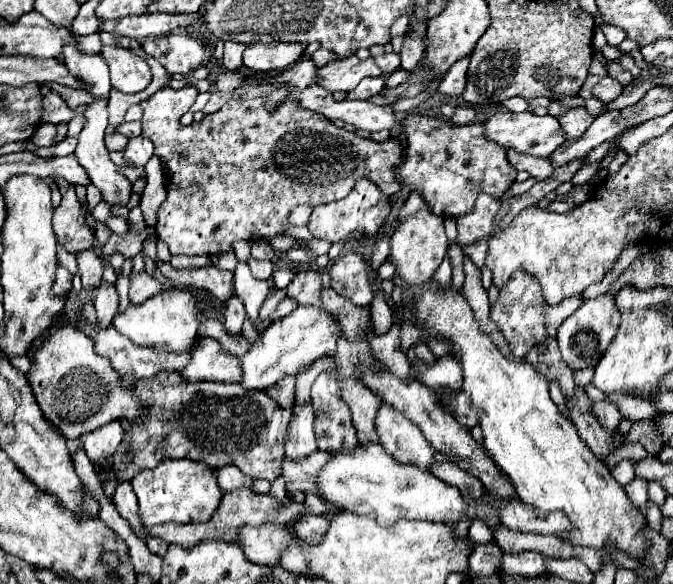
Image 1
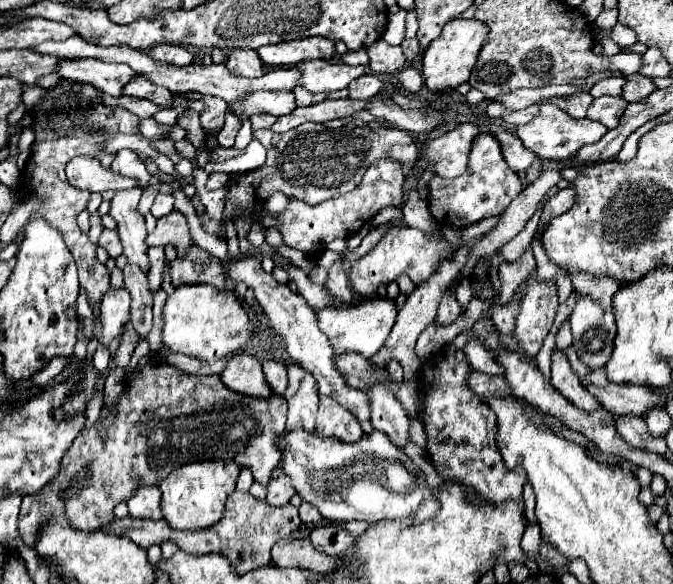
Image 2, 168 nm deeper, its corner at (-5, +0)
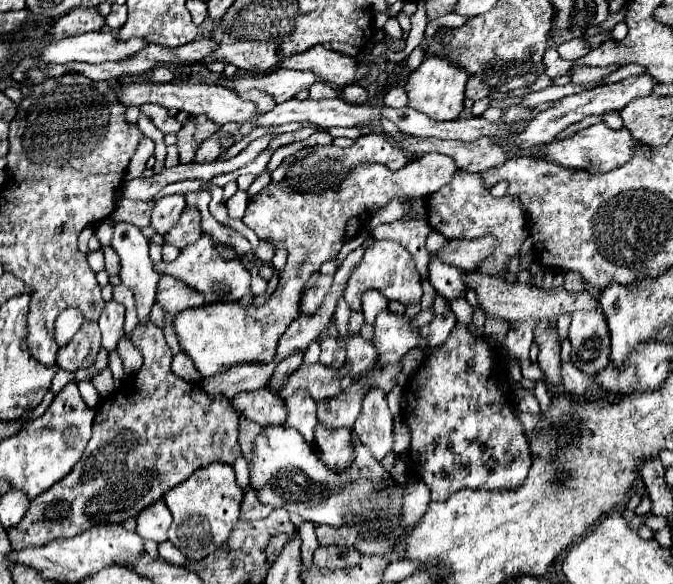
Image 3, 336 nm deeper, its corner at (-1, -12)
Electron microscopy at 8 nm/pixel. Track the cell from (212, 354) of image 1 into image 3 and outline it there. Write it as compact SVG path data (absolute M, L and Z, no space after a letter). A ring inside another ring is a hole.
M261 387L251 393L239 393L231 401L239 415L245 415L247 419L263 427L285 423L285 417L287 417L285 401L277 397L277 393L271 393L267 387Z

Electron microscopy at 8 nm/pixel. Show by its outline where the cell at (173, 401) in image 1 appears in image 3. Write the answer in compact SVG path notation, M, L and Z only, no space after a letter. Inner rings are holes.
M153 323L137 325L137 329L133 329L131 333L131 343L141 351L145 359L141 371L123 381L121 389L109 395L97 407L93 437L73 471L51 489L35 497L23 521L17 527L7 529L9 541L15 551L35 545L47 545L55 539L69 539L81 535L93 525L123 523L123 519L135 517L141 509L161 499L169 489L189 479L191 473L195 473L197 469L207 467L215 461L233 465L233 461L241 455L237 443L237 411L233 409L231 401L225 395L209 395L201 387L173 375L173 353L165 341L163 331Z

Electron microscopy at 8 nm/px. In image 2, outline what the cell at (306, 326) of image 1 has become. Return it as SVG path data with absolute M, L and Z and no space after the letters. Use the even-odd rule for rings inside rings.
M373 297L353 307L325 307L317 311L317 325L329 337L335 353L355 351L365 357L373 357L389 337L393 321L397 317L397 307L387 297Z

